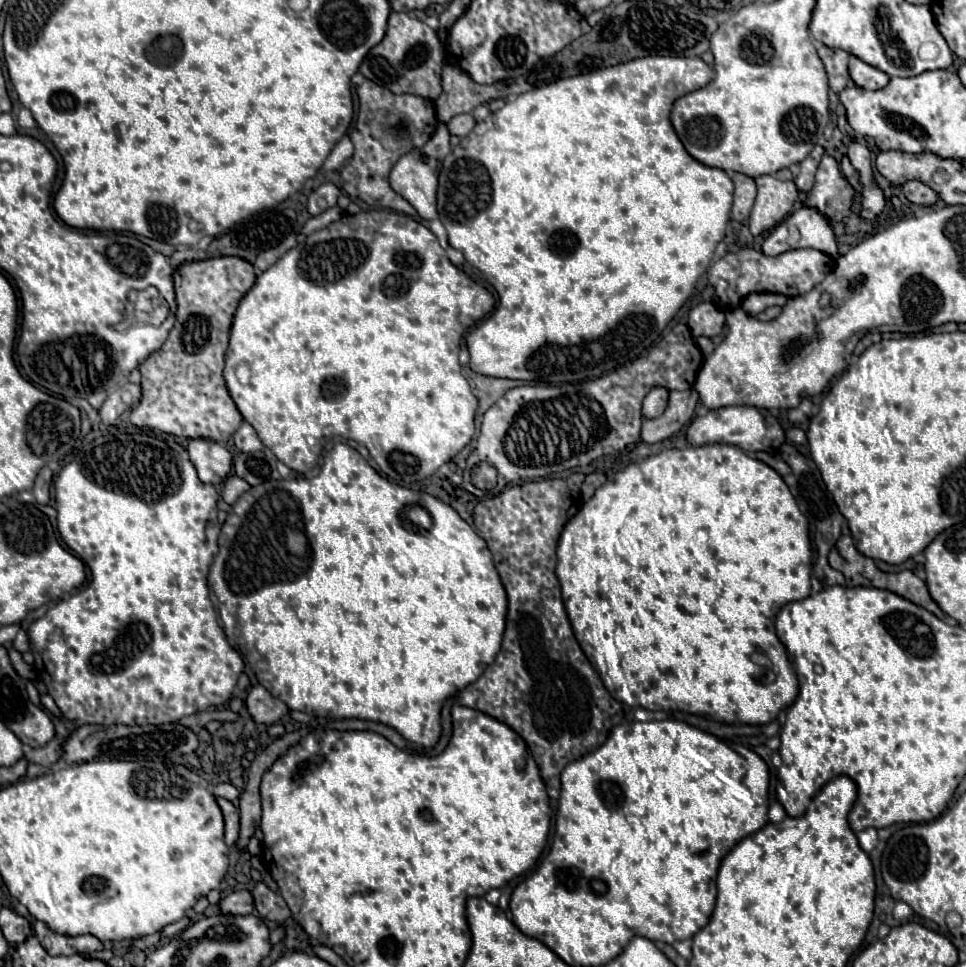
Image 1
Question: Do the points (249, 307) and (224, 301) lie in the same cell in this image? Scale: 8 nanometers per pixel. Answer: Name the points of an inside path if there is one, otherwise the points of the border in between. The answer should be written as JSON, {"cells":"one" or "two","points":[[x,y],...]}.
{"cells":"two","points":[[226,384],[224,378],[224,354],[229,344],[234,312],[239,306],[241,299],[245,296],[245,293],[255,284],[256,277]]}

